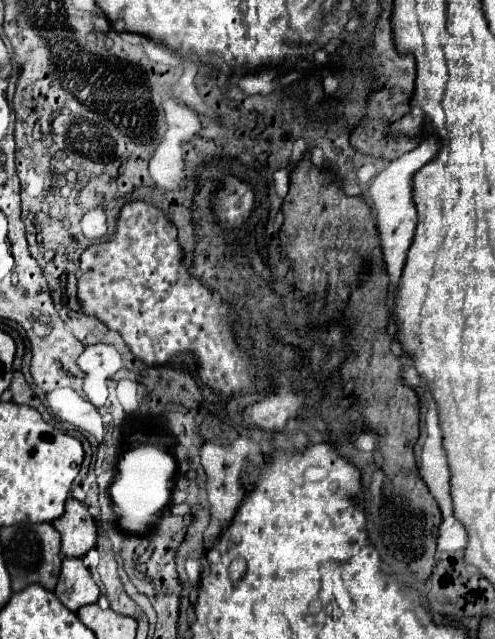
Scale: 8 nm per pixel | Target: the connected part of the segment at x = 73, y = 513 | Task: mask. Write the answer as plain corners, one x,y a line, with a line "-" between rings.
74,498
66,500
64,516
60,520
54,520
52,526
62,536
62,556
66,558
82,558
96,546
96,520
90,516
88,508

